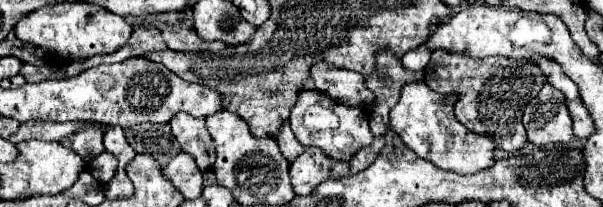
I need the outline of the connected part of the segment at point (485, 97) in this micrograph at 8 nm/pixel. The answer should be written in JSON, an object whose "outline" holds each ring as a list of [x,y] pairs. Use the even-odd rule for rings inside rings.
{"outline":[[[432,53],[430,63],[424,69],[424,83],[436,93],[460,93],[454,105],[456,119],[466,125],[466,129],[490,137],[500,149],[516,153],[526,143],[526,129],[522,125],[522,109],[540,93],[546,83],[544,73],[534,61],[528,59],[468,59],[458,53]]]}

